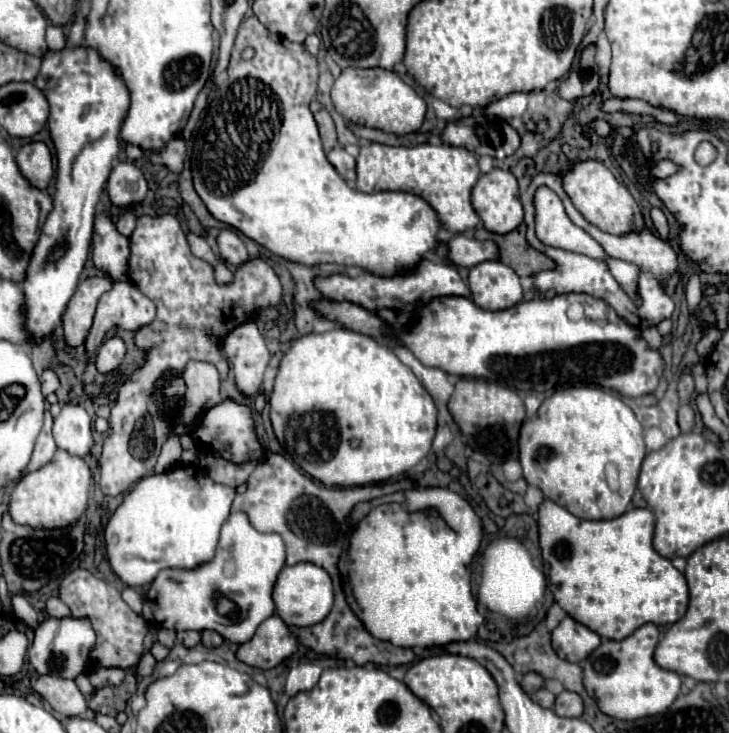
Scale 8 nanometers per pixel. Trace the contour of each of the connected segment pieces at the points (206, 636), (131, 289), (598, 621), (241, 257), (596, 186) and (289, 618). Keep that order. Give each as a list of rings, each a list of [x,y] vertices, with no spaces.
[[[202,631],[202,645],[206,649],[214,649],[214,647],[220,647],[222,645],[222,637],[216,633],[216,631]]]
[[[114,283],[110,291],[106,291],[94,315],[94,325],[86,339],[88,359],[94,361],[96,349],[102,345],[104,335],[116,327],[126,325],[128,331],[136,331],[148,325],[156,317],[156,305],[140,293],[140,289],[132,283]]]
[[[544,499],[538,507],[542,557],[550,563],[550,591],[568,617],[600,637],[622,641],[640,625],[676,623],[688,607],[684,575],[652,547],[654,513],[630,509],[610,521],[584,521]]]
[[[222,229],[218,235],[218,247],[220,247],[220,257],[230,263],[230,265],[242,265],[248,261],[248,251],[242,239],[234,229]]]
[[[598,161],[576,163],[568,173],[562,175],[562,179],[564,179],[564,191],[568,193],[576,209],[584,215],[586,221],[596,225],[598,229],[612,235],[628,235],[628,233],[638,233],[646,227],[640,207],[630,195],[630,191],[624,185],[620,185],[602,163]]]
[[[296,563],[292,567],[284,567],[280,571],[280,577],[274,585],[274,601],[278,615],[294,627],[308,627],[320,623],[332,609],[334,603],[334,589],[330,575],[314,565],[314,563]]]

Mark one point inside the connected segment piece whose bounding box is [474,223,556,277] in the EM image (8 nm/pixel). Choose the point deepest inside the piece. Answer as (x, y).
(514, 251)

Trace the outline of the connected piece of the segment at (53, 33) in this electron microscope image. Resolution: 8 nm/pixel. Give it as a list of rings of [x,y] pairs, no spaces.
[[[50,23],[46,29],[46,43],[50,49],[62,49],[66,45],[66,35],[64,35],[62,27]]]

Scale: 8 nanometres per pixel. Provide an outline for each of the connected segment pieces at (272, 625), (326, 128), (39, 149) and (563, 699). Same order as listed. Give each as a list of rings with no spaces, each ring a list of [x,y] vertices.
[[[268,617],[256,631],[256,635],[238,647],[236,657],[258,669],[274,669],[292,653],[298,651],[298,639],[290,627],[278,617]]]
[[[312,101],[310,109],[312,109],[312,115],[314,115],[316,123],[318,123],[324,151],[330,151],[336,145],[336,127],[334,127],[334,121],[332,121],[332,117],[328,115],[328,111],[318,101]]]
[[[28,143],[24,145],[18,155],[16,163],[20,173],[28,179],[28,183],[36,189],[46,189],[50,179],[52,179],[52,157],[50,149],[44,143]]]
[[[562,691],[556,697],[554,713],[560,717],[580,717],[582,715],[582,697],[574,691]]]

